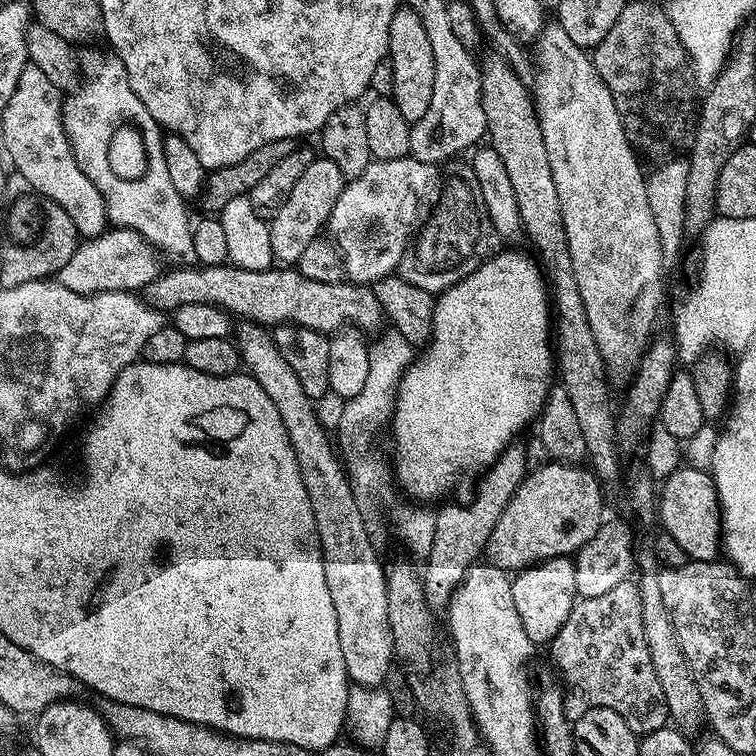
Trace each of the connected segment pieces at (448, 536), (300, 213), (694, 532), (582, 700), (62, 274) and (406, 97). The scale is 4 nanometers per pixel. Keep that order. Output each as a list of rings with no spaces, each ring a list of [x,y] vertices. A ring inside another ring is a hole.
[[[508,447],[479,477],[480,485],[477,486],[469,504],[448,504],[436,512],[434,544],[422,564],[424,593],[426,602],[432,609],[447,609],[452,595],[458,590],[472,565],[485,555],[488,539],[490,534],[494,534],[494,526],[498,526],[498,518],[502,518],[502,510],[506,510],[514,490],[518,490],[518,486],[528,475],[528,456],[516,447]]]
[[[314,158],[302,178],[298,178],[294,190],[290,190],[290,198],[282,205],[282,210],[274,214],[268,225],[270,230],[270,250],[273,261],[284,266],[299,265],[302,254],[310,242],[314,242],[325,231],[330,214],[334,210],[334,202],[342,194],[346,177],[334,162],[323,158]],[[321,231],[321,232],[320,232]]]
[[[682,466],[663,481],[658,492],[658,524],[659,520],[659,527],[682,546],[689,560],[714,560],[721,555],[720,503],[711,475],[705,469],[703,472]]]
[[[631,579],[624,580],[614,586],[614,590],[601,594],[598,598],[577,599],[576,605],[570,610],[570,618],[566,618],[562,630],[558,630],[553,638],[550,651],[552,660],[560,671],[564,709],[569,720],[575,722],[582,718],[586,710],[609,708],[622,714],[622,718],[626,718],[626,726],[630,726],[630,730],[637,734],[653,732],[669,723],[666,694],[662,694],[662,682],[658,682],[654,662],[650,662],[650,650],[642,630],[640,589]]]
[[[109,227],[101,236],[89,236],[76,245],[70,262],[58,273],[58,283],[74,294],[93,296],[99,292],[131,292],[143,290],[162,272],[157,249],[129,228]]]
[[[403,6],[397,7],[394,18],[390,20],[387,59],[391,60],[394,66],[394,90],[390,98],[398,106],[402,118],[406,118],[408,124],[414,125],[422,118],[422,114],[426,114],[426,109],[430,106],[430,97],[434,95],[434,49],[430,47],[430,37],[426,35],[426,30],[422,26],[422,18],[418,18],[414,10]]]

